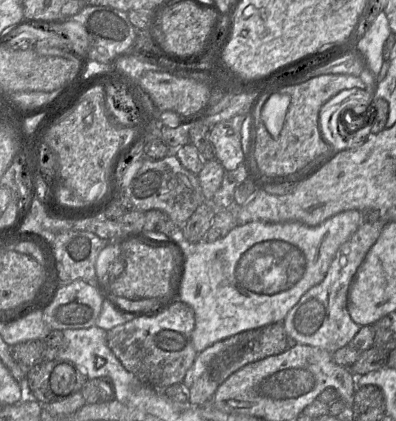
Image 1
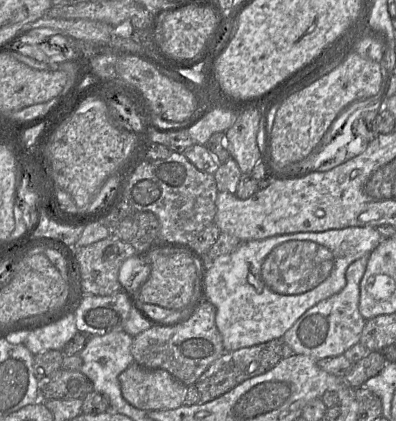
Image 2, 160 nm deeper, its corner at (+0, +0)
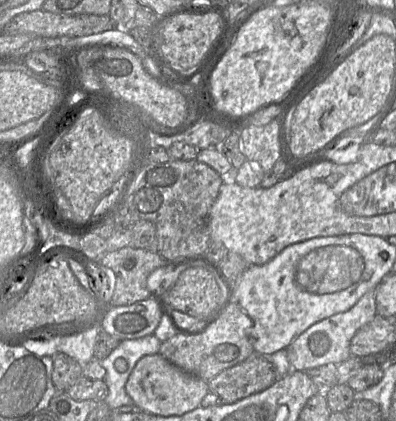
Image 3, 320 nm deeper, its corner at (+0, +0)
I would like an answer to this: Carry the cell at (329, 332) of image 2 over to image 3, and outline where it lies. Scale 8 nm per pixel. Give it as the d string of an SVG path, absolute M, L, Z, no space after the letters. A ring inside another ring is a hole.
M375 290L366 292L349 310L318 321L300 334L287 348L288 360L292 370L305 371L325 364L340 364L351 357L350 341L376 313Z

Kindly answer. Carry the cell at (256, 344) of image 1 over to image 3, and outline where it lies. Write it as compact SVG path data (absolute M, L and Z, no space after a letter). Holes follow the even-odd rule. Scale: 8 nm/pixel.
M253 353L243 362L220 372L208 382L209 392L217 395L221 403L234 403L273 385L279 378L273 364L259 353Z

